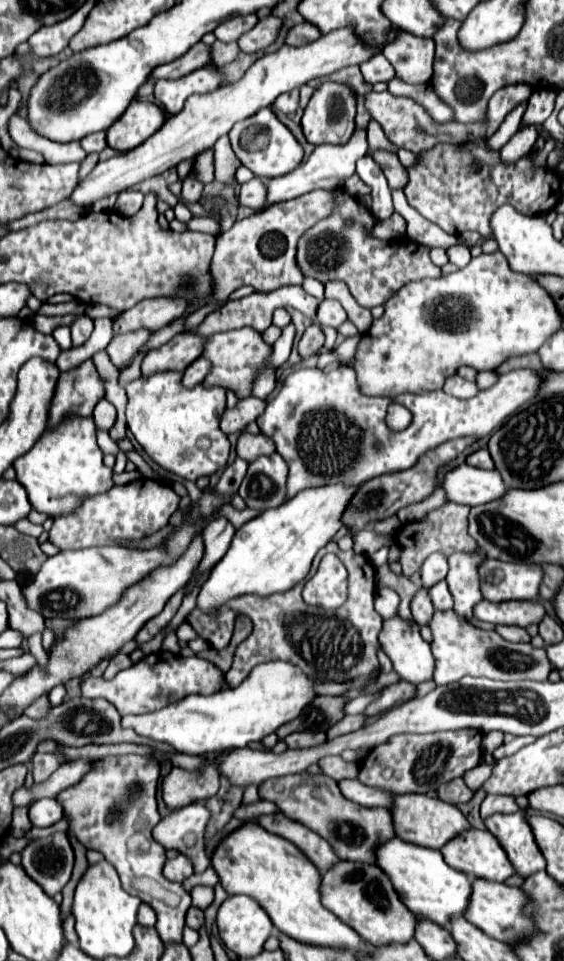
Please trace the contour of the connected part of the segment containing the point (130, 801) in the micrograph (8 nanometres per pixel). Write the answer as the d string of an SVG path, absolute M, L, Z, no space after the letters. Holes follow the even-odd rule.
M119 755L97 761L97 767L87 773L77 785L63 789L57 795L69 815L69 833L73 833L87 849L101 851L117 869L123 889L149 903L157 913L157 931L163 941L179 941L185 925L185 913L191 907L191 895L181 883L165 879L163 865L167 861L165 847L153 839L153 827L159 823L157 813L157 781L159 763L141 755ZM135 879L145 879L147 887L137 889Z

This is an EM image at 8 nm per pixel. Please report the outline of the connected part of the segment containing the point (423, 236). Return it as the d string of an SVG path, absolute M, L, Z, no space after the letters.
M397 189L397 191L391 191L393 195L393 205L395 205L395 211L399 215L403 215L403 219L407 221L407 237L421 243L421 245L427 245L427 247L441 247L441 249L449 249L451 245L465 245L461 241L461 237L457 235L447 235L441 227L437 227L435 223L427 221L425 217L421 217L405 199L405 193L403 189Z

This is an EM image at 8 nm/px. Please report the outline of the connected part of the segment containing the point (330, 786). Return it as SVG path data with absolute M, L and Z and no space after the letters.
M287 775L279 777L277 781L265 781L259 787L259 797L265 801L273 801L279 805L283 815L287 815L293 821L303 823L311 831L319 833L323 839L331 841L335 845L335 853L347 861L359 861L375 865L377 849L381 843L395 839L395 827L393 827L393 815L389 809L383 807L361 807L349 799L343 797L339 791L337 781L333 781L327 775Z

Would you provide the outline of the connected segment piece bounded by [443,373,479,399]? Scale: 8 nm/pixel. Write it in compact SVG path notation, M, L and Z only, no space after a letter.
M455 373L455 375L451 375L451 377L445 381L443 391L445 391L445 393L453 393L453 395L459 397L459 399L467 399L467 397L475 395L475 393L479 391L479 387L477 387L475 383L471 383L471 381L461 379L461 377Z

